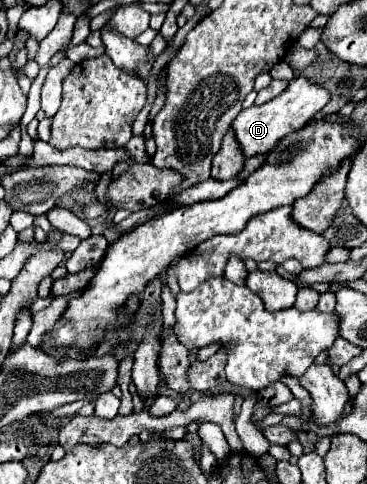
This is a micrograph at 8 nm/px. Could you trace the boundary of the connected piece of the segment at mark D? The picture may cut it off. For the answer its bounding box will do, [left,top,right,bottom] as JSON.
[231,78,329,158]

